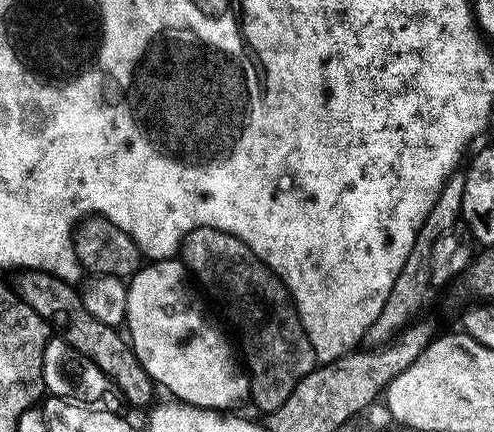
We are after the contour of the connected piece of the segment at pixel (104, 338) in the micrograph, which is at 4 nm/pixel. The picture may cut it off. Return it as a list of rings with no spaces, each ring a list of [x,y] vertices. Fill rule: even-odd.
[[[27,271],[21,276],[24,277],[21,278],[20,284],[18,283],[18,291],[26,306],[30,306],[30,310],[47,320],[49,329],[59,339],[65,340],[70,347],[78,350],[78,354],[94,362],[98,370],[102,370],[102,374],[111,378],[117,393],[127,403],[129,400],[136,408],[146,407],[152,400],[154,381],[142,366],[131,343],[123,335],[120,337],[121,333],[117,329],[106,326],[106,322],[98,322],[98,318],[94,318],[94,314],[86,310],[86,306],[80,300],[80,292],[73,285],[45,272]]]

